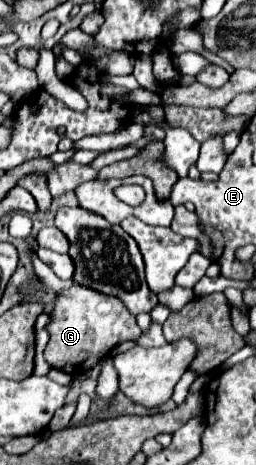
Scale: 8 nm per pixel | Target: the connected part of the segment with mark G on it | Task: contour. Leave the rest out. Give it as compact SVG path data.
M76 282L56 296L54 308L50 312L50 322L46 324L46 332L50 334L50 342L44 350L46 362L52 368L68 374L80 374L80 368L90 368L80 364L88 360L98 360L116 344L124 340L138 340L138 336L142 336L136 318L116 296L106 296L94 288L80 286Z

